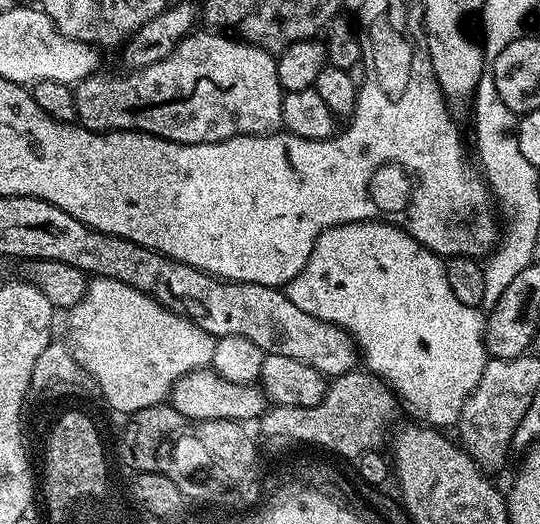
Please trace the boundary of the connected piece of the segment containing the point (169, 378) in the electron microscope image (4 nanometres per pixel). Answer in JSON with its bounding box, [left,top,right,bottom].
[66,278,216,415]

